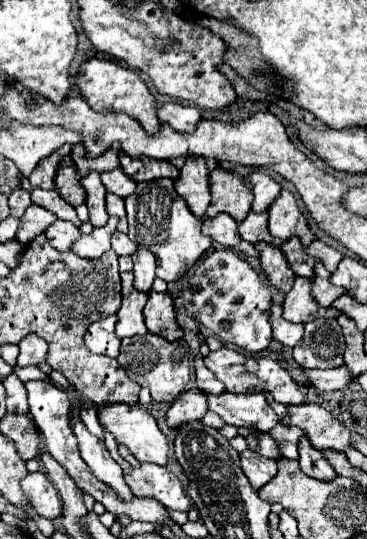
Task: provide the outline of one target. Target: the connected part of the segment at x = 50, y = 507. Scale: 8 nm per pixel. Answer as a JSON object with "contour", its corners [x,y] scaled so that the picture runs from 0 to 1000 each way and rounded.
{"contour":[[[79,878],[57,892],[57,907],[112,959],[128,959],[139,967],[155,967],[166,959],[166,922],[123,878]]]}

